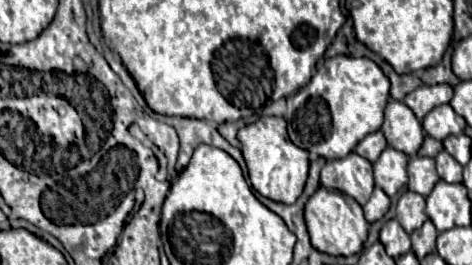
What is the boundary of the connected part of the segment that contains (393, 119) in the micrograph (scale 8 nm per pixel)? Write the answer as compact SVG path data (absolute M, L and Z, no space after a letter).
M390 99L386 105L386 119L382 125L382 133L386 135L388 147L398 149L408 157L416 157L424 141L422 125L414 117L410 107L394 99Z

